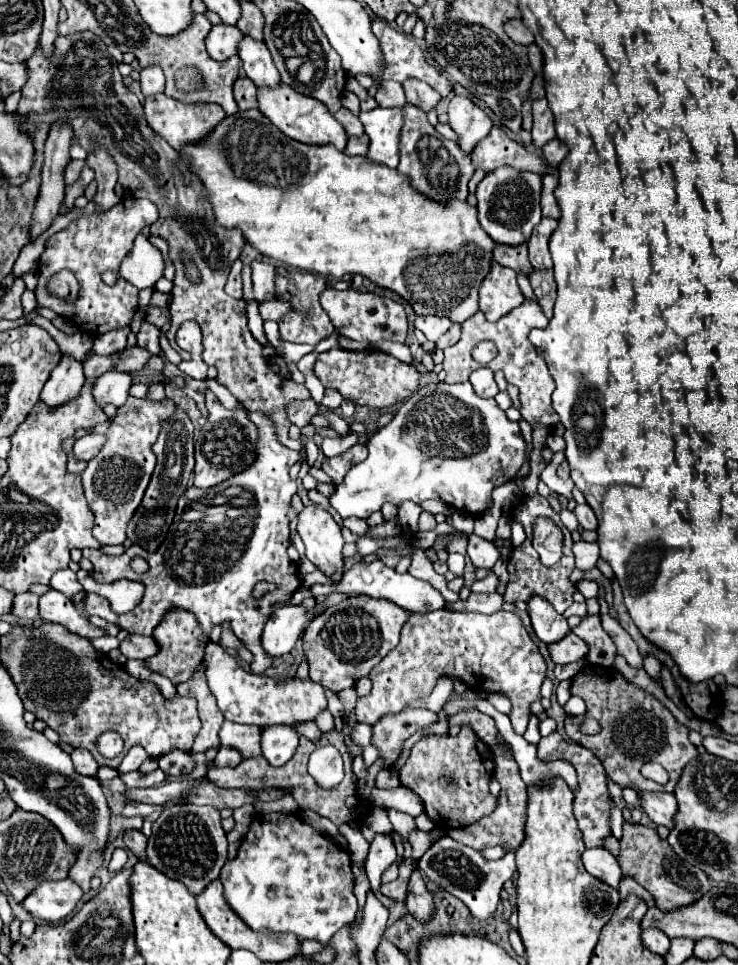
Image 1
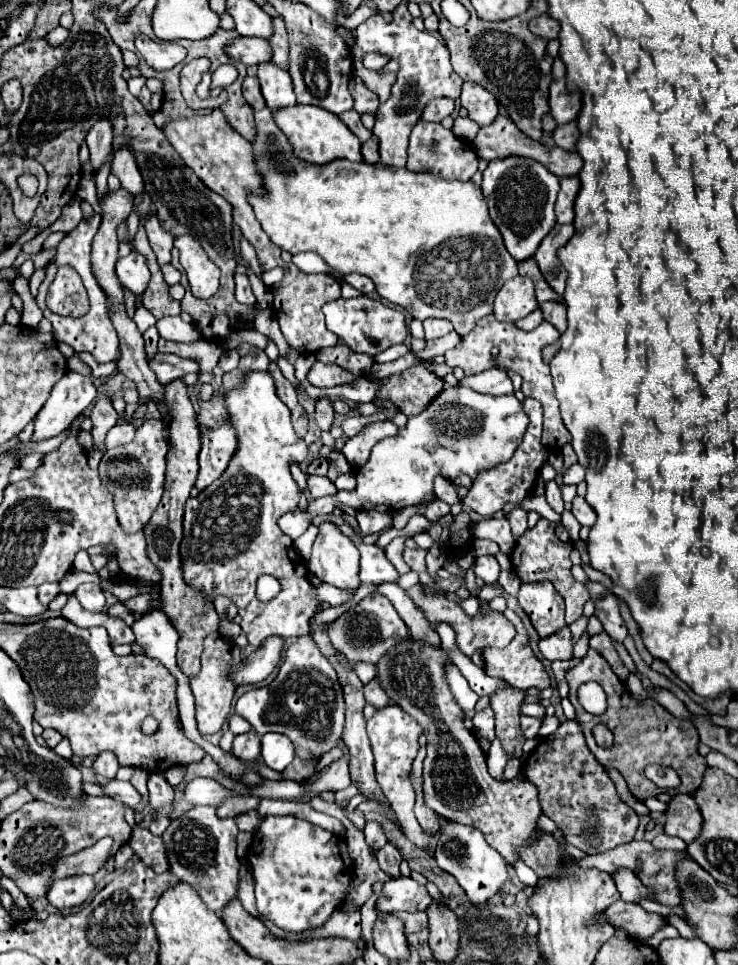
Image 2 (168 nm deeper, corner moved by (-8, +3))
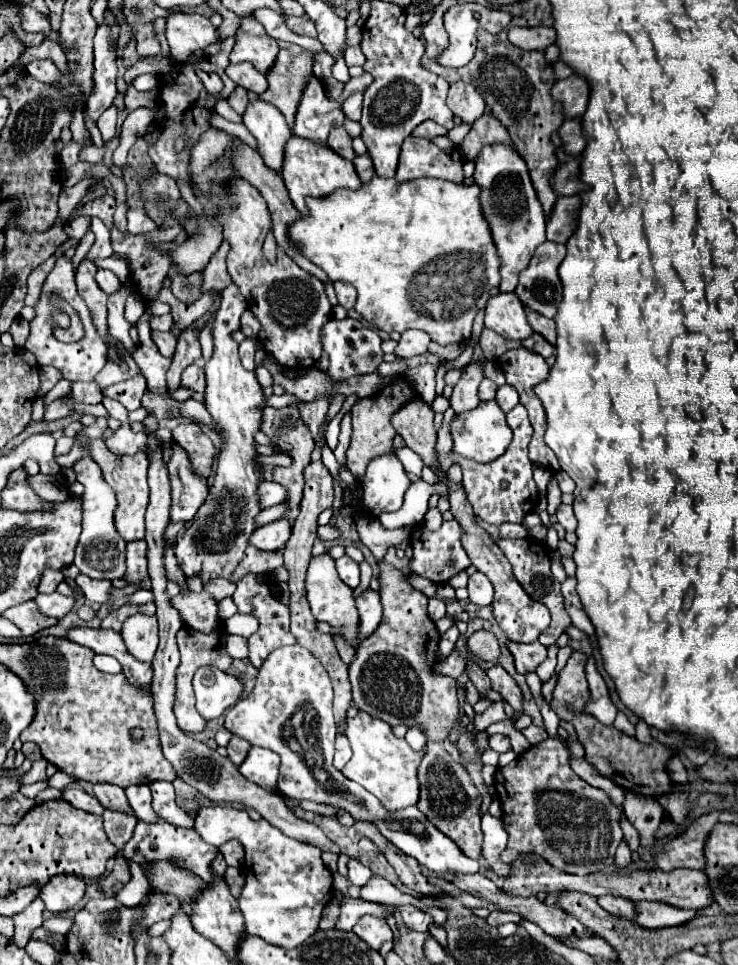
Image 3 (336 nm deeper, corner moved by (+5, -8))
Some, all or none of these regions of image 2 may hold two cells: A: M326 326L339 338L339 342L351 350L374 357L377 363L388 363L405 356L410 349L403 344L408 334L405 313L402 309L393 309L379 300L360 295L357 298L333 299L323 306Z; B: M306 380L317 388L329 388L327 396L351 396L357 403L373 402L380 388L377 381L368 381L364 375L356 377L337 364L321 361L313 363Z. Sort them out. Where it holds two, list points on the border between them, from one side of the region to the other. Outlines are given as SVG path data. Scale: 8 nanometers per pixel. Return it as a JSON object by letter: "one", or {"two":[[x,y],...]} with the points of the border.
{"A":{"two":[[402,343],[391,345],[373,356]]},"B":{"two":[[356,378],[342,384],[329,388]]}}

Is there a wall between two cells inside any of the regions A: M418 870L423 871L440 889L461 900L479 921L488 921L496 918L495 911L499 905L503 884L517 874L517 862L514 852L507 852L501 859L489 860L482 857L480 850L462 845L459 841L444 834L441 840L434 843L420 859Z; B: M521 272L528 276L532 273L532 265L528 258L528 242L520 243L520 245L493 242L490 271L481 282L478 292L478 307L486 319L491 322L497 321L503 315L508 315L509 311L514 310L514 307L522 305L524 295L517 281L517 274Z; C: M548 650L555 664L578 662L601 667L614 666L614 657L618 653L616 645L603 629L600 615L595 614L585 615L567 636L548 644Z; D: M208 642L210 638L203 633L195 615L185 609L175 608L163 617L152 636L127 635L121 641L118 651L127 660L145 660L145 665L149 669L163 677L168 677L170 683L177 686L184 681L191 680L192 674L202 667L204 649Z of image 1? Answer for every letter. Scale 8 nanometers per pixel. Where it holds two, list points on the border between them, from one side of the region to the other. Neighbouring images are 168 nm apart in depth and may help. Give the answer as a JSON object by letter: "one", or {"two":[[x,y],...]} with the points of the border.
{"A":"one","B":{"two":[[492,261],[494,260],[509,266],[517,273]]},"C":{"two":[[571,632],[574,632],[587,646],[587,653],[584,656],[585,662]]},"D":{"two":[[151,636],[154,638],[158,650],[145,660]]}}

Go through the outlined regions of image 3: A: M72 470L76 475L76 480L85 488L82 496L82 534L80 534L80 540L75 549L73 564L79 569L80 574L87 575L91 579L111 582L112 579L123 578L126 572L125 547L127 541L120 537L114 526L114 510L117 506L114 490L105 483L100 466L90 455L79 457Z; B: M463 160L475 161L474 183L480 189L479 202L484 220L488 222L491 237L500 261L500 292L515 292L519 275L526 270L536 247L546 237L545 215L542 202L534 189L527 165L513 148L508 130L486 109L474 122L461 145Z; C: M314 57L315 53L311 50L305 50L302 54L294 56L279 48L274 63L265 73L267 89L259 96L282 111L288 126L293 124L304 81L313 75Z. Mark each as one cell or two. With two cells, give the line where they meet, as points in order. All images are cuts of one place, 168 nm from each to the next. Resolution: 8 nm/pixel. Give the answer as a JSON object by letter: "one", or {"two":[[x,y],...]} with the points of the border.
{"A":"one","B":{"two":[[512,146],[500,143],[486,145],[477,154],[475,160]]},"C":"one"}

